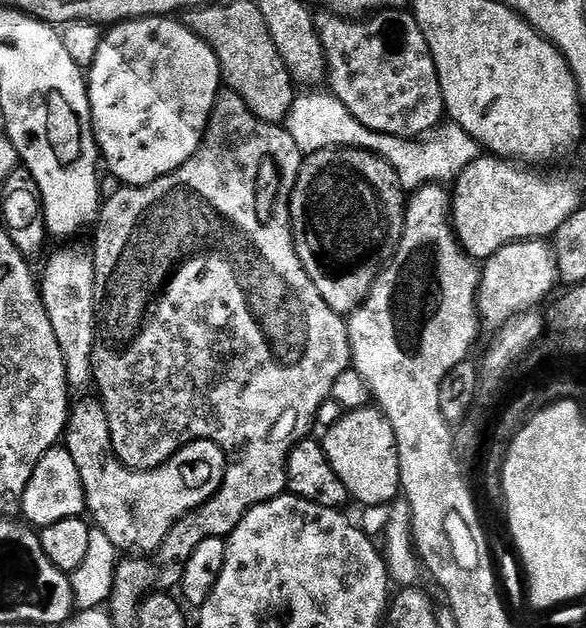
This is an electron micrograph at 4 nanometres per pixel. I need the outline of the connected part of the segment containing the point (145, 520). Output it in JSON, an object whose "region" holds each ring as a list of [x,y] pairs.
{"region":[[[98,398],[83,399],[79,403],[80,415],[68,418],[67,430],[65,432],[65,443],[67,439],[66,454],[73,457],[73,465],[77,465],[81,485],[83,486],[83,498],[86,510],[91,511],[90,518],[95,518],[94,526],[113,541],[116,549],[123,547],[131,551],[136,547],[139,551],[154,552],[166,537],[169,524],[184,519],[187,514],[195,511],[208,499],[214,497],[218,487],[222,485],[227,469],[226,454],[218,447],[212,439],[195,439],[186,443],[180,454],[170,455],[160,467],[152,467],[150,471],[132,471],[125,464],[119,462],[115,452],[111,449],[111,433],[107,430],[107,414],[102,402]]]}

